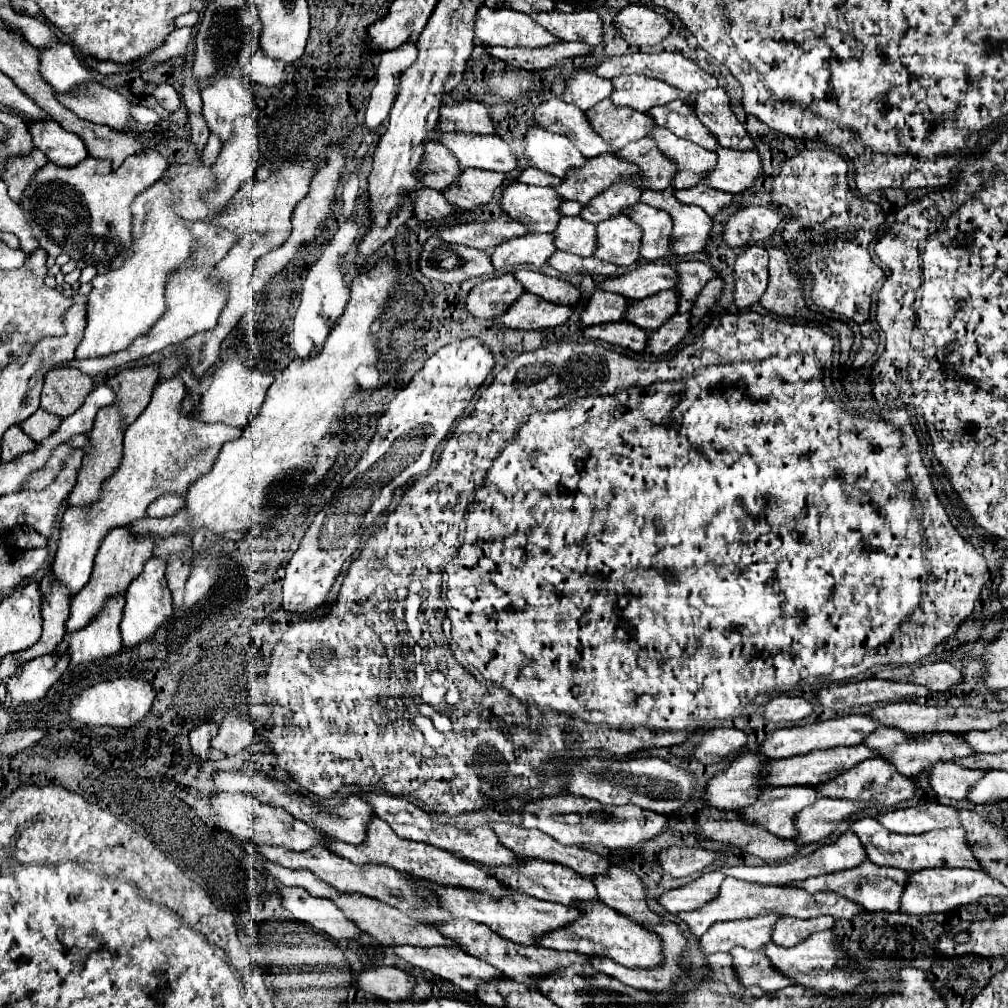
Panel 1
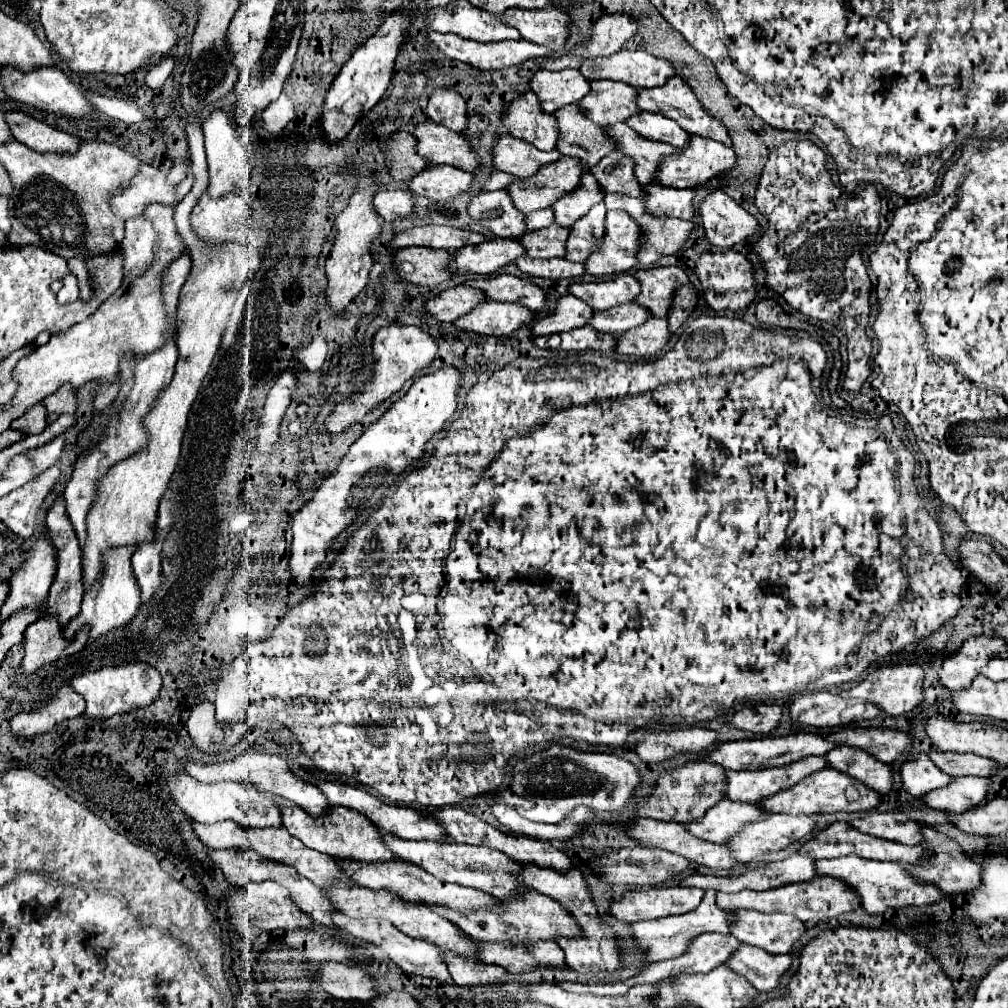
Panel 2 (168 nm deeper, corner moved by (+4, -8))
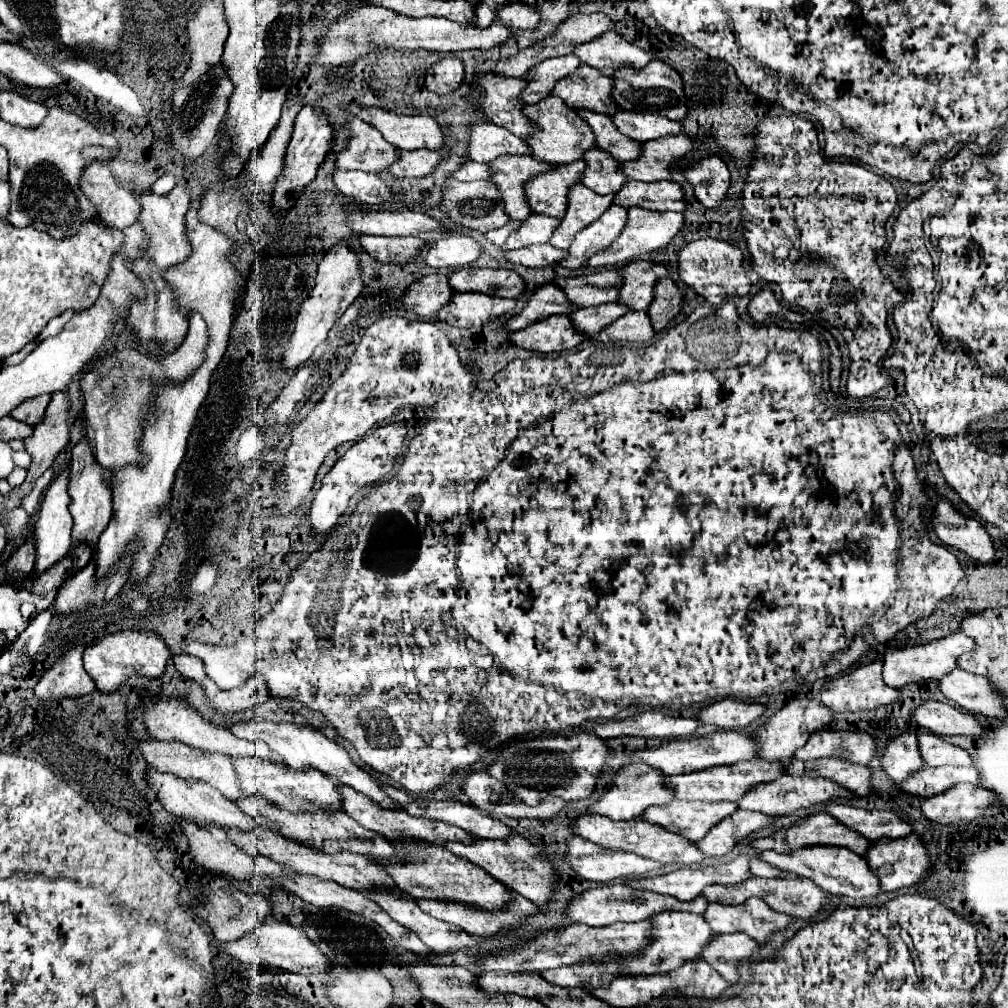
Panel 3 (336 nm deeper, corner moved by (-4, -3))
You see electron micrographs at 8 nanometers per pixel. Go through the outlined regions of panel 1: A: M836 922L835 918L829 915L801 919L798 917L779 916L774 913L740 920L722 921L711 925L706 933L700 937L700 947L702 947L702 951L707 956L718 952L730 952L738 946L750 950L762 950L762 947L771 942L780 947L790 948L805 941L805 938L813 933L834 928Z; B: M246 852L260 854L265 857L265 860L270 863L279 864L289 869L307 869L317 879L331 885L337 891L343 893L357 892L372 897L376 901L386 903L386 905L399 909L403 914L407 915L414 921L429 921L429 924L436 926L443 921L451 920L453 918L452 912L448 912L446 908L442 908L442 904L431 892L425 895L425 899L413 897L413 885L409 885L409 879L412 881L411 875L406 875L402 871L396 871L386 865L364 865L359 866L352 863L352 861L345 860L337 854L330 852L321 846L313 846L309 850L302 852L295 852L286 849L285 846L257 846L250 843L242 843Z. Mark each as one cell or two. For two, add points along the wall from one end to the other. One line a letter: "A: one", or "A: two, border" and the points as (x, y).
A: two, border (780, 916), (773, 924), (772, 941)
B: one

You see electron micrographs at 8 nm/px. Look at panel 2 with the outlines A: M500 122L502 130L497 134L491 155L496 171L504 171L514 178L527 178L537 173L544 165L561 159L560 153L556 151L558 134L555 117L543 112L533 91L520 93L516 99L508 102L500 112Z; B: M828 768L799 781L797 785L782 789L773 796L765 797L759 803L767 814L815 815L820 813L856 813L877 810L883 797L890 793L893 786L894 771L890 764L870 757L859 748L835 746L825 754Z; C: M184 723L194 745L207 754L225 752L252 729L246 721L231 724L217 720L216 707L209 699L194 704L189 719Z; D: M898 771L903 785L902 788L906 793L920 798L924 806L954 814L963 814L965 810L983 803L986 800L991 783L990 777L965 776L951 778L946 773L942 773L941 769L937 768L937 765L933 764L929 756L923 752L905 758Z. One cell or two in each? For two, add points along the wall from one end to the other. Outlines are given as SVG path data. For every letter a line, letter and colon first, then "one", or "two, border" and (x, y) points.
A: two, border (501, 130), (516, 138), (525, 140), (541, 150), (555, 150)
B: two, border (828, 768), (834, 768), (863, 782), (882, 797)
C: one
D: two, border (952, 778), (943, 787), (934, 788), (920, 798)

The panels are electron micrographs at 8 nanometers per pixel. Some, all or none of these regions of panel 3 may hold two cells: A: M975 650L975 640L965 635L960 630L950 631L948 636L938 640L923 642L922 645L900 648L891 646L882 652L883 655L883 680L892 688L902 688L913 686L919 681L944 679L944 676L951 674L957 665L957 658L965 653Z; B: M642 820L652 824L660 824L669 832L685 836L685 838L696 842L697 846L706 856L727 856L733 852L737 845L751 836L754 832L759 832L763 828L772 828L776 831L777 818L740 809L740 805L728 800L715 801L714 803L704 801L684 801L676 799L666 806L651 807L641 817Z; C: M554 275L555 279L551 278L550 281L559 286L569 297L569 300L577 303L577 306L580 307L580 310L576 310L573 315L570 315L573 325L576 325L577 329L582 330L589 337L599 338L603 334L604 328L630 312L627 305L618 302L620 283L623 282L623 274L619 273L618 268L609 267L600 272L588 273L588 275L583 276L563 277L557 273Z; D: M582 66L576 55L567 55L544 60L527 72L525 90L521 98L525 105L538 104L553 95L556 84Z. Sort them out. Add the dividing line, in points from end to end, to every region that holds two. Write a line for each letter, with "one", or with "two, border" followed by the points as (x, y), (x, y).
A: one
B: two, border (740, 809), (724, 817), (696, 843)
C: two, border (617, 301), (598, 305), (580, 308)
D: one

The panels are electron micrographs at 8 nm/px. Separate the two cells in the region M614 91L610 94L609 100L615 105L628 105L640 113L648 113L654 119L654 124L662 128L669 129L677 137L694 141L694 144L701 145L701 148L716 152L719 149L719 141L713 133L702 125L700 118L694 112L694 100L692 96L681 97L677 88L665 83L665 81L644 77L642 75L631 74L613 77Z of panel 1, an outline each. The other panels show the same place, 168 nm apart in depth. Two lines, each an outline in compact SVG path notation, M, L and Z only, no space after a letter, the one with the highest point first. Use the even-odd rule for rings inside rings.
M621 75L613 77L611 82L614 91L608 99L615 105L628 105L640 113L648 113L654 107L681 97L677 88L652 77Z
M692 96L680 97L654 107L648 111L648 116L654 119L656 126L669 129L677 137L694 141L694 144L701 145L701 148L716 152L720 147L719 141L702 125L702 121L694 112L694 104Z

